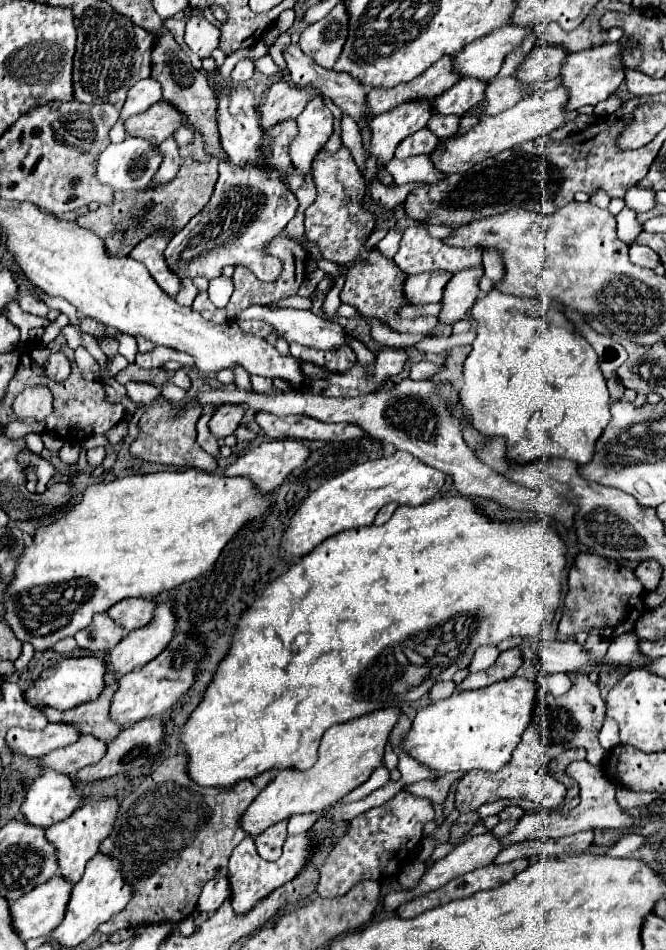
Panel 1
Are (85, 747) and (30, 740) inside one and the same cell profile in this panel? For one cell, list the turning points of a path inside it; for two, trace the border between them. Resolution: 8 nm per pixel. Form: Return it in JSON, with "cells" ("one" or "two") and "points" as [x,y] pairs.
{"cells":"two","points":[[40,758],[48,755],[51,751],[56,751],[76,743],[82,734]]}

